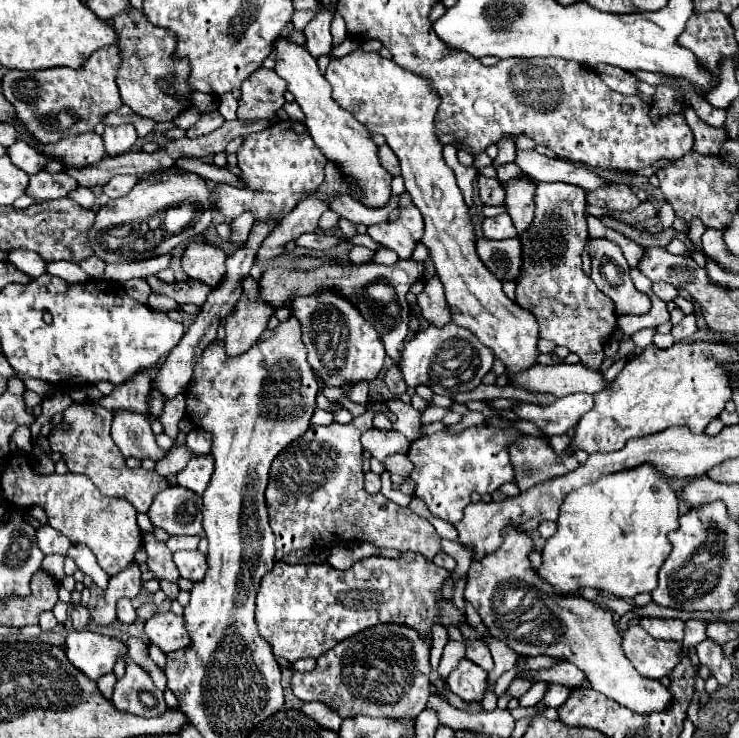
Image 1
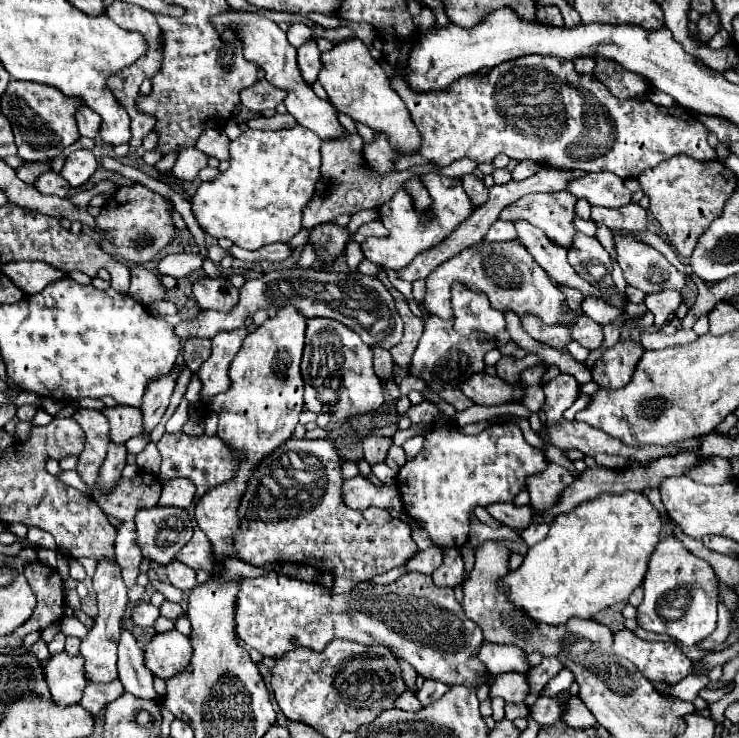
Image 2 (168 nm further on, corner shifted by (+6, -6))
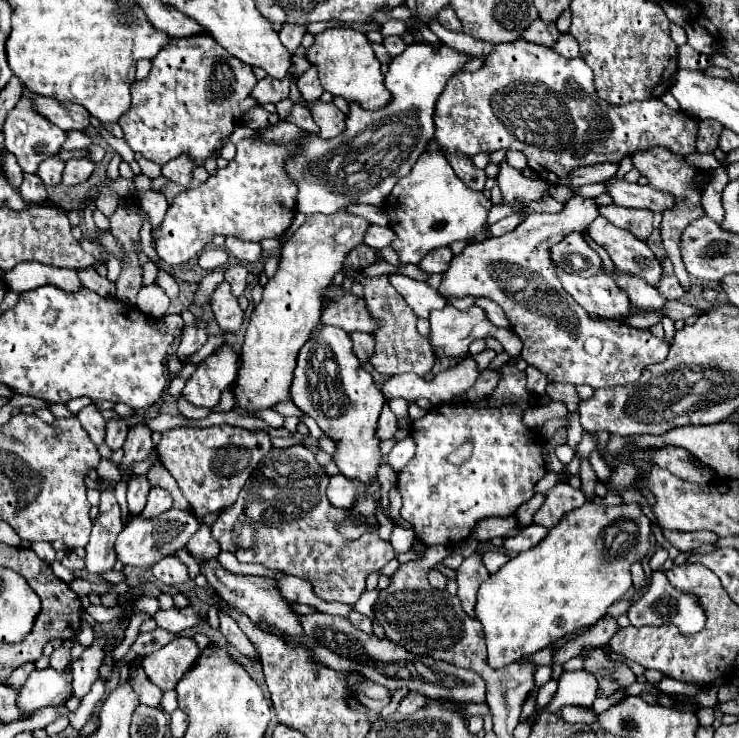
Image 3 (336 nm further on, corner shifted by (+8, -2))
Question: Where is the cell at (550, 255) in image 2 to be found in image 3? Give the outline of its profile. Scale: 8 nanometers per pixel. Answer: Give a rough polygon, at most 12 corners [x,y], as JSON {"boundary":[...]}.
{"boundary":[[559,273],[563,289],[601,319],[623,321],[627,295],[613,279]]}

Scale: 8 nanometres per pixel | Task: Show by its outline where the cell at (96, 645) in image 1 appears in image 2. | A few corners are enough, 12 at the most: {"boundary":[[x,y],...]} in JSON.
{"boundary":[[55,653],[45,665],[53,699],[75,705],[87,687],[85,659]]}

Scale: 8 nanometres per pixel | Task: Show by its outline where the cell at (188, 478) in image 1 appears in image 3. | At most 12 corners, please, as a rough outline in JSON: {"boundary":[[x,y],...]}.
{"boundary":[[151,489],[141,511],[153,519],[171,509],[171,495],[165,489]]}

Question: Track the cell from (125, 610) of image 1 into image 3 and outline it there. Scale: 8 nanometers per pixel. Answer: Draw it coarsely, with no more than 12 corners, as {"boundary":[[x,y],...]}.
{"boundary":[[129,669],[135,675],[135,691],[141,703],[161,707],[163,691],[155,687],[143,669]]}

